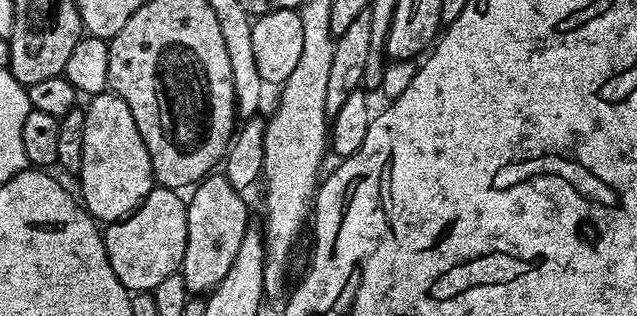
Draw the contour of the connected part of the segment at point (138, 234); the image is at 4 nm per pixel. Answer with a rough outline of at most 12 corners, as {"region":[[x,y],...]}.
{"region":[[153,187],[103,234],[132,293],[154,291],[186,255],[188,206]]}

